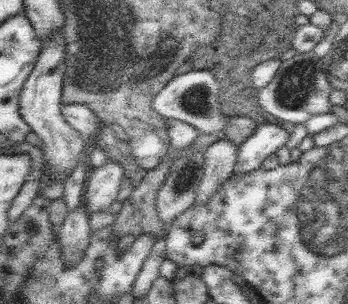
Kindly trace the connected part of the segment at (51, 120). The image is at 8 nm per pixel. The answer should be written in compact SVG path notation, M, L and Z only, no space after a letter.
M53 32L53 36L48 39L41 39L42 46L35 67L29 74L27 81L23 84L20 93L19 113L23 121L31 128L42 147L43 160L41 165L44 173L40 183L40 192L52 181L64 183L75 170L79 162L87 160L86 138L77 130L73 129L63 117L62 114L62 81L66 71L65 65L65 38L63 33Z

